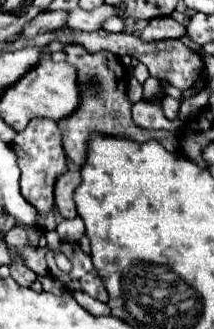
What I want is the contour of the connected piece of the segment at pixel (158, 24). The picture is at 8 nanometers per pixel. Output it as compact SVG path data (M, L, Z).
M155 17L141 31L141 39L159 41L159 39L179 39L187 33L187 27L177 23L173 17Z

